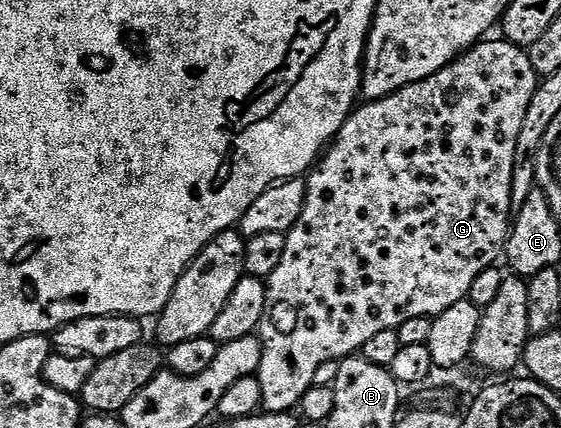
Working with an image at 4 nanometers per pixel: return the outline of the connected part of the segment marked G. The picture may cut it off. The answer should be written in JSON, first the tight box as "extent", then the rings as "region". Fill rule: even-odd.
{"extent":[256,38,540,412],"region":[[[505,38],[490,39],[475,44],[436,74],[404,86],[391,96],[363,103],[363,108],[362,105],[355,107],[328,151],[311,167],[305,177],[304,210],[300,210],[296,226],[286,233],[284,258],[280,258],[280,266],[276,266],[276,270],[272,270],[272,274],[265,279],[264,318],[256,333],[262,342],[262,357],[256,375],[265,411],[288,412],[297,409],[306,391],[314,387],[316,370],[324,362],[341,361],[361,353],[364,342],[369,342],[375,334],[384,334],[384,330],[398,329],[401,324],[408,322],[408,318],[439,316],[448,310],[448,306],[456,306],[456,302],[469,297],[476,274],[499,263],[512,227],[510,191],[512,166],[516,162],[516,142],[520,138],[520,126],[524,126],[524,114],[528,114],[528,102],[532,102],[532,94],[539,86],[540,77],[536,70],[532,70],[527,49],[511,44]]]}

